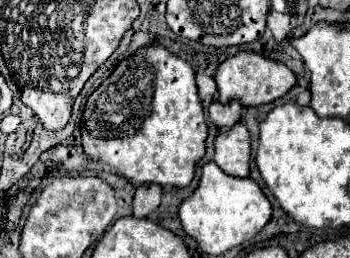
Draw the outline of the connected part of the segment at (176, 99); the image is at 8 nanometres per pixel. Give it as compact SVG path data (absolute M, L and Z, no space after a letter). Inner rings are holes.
M163 46L141 48L137 54L121 60L115 72L87 98L81 124L81 140L89 158L111 164L133 184L153 182L177 188L185 188L193 180L195 166L205 156L207 134L209 130L197 94L195 72L185 60L173 56Z

